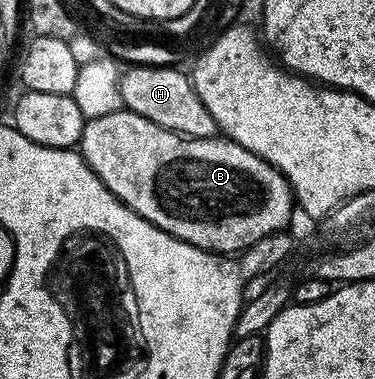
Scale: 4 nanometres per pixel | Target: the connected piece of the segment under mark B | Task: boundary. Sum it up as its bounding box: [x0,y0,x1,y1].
[80,110,296,254]

